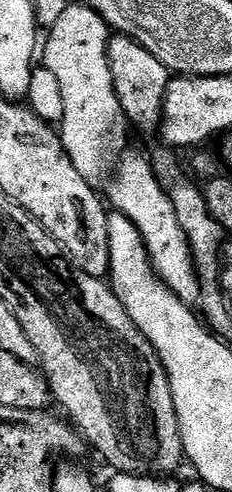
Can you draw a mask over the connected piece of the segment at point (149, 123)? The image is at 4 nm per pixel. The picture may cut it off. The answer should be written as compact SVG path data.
M119 34L108 37L108 61L125 121L140 132L155 133L164 118L164 99L170 79L168 67L158 62L158 58L154 58L154 54L150 54L150 50L146 50L146 46L139 44L135 38Z

